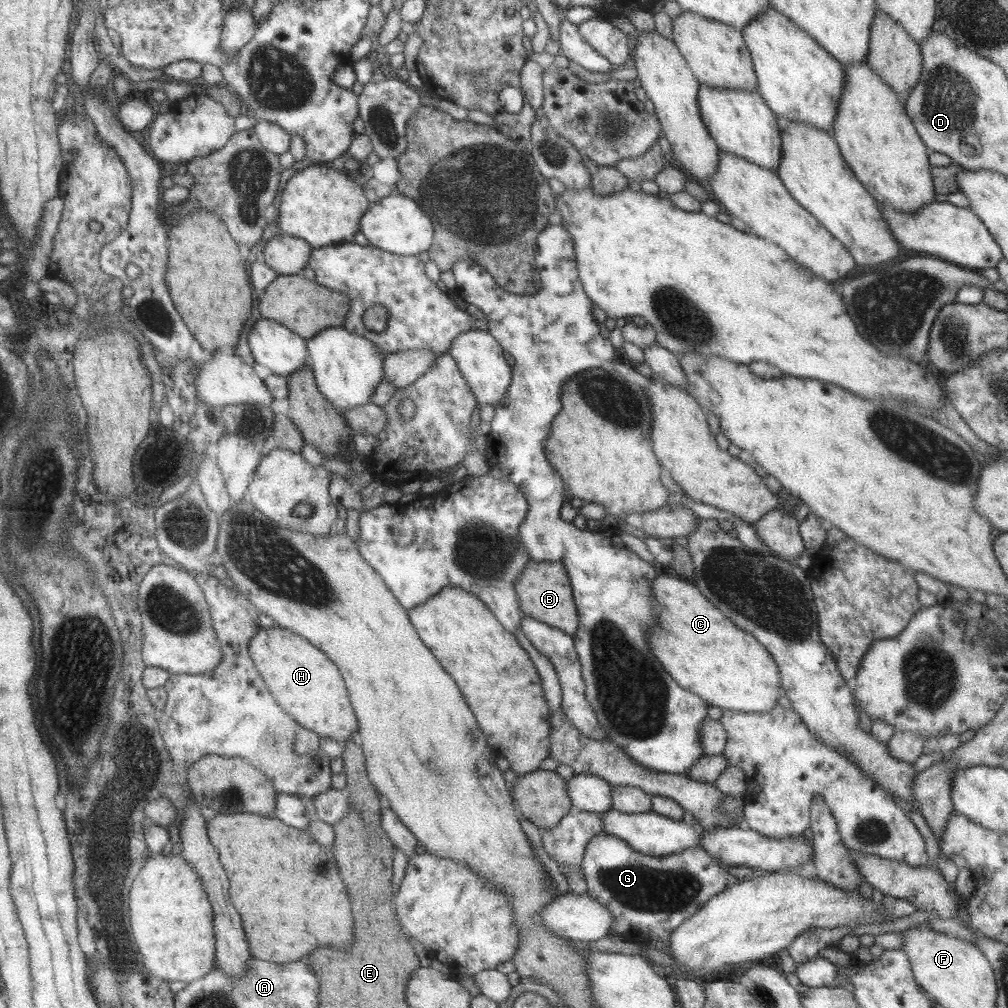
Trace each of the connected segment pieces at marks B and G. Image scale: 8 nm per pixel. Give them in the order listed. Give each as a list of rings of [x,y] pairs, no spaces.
[[[529,559],[519,576],[514,580],[513,591],[517,595],[517,602],[522,616],[528,616],[535,620],[558,628],[561,632],[573,636],[578,627],[578,614],[573,601],[573,592],[564,566],[559,562],[541,561]]]
[[[603,832],[587,841],[580,864],[586,882],[585,894],[611,913],[610,935],[636,944],[655,943],[664,953],[668,952],[670,934],[677,930],[683,919],[695,914],[707,899],[734,881],[727,874],[729,867],[731,864],[713,860],[701,847],[684,848],[681,852],[660,857],[649,856],[633,850],[624,840]]]

